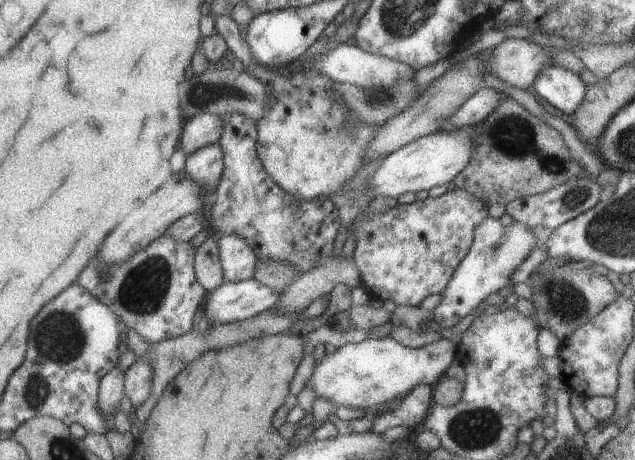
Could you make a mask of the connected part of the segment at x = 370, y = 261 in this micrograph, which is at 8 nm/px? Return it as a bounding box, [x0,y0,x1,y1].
[348,188,487,306]

